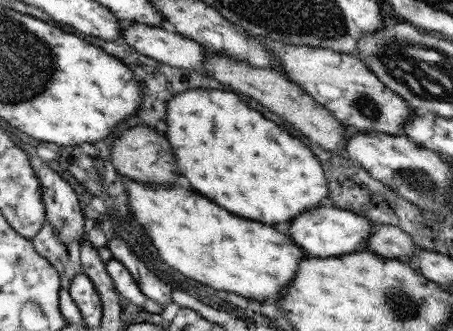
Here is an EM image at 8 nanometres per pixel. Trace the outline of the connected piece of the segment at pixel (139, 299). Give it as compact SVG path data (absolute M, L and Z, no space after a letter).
M111 259L105 263L106 269L112 278L116 291L120 296L129 299L134 305L138 305L144 311L152 313L162 313L164 307L158 305L153 299L150 299L136 284L136 280L122 262Z

